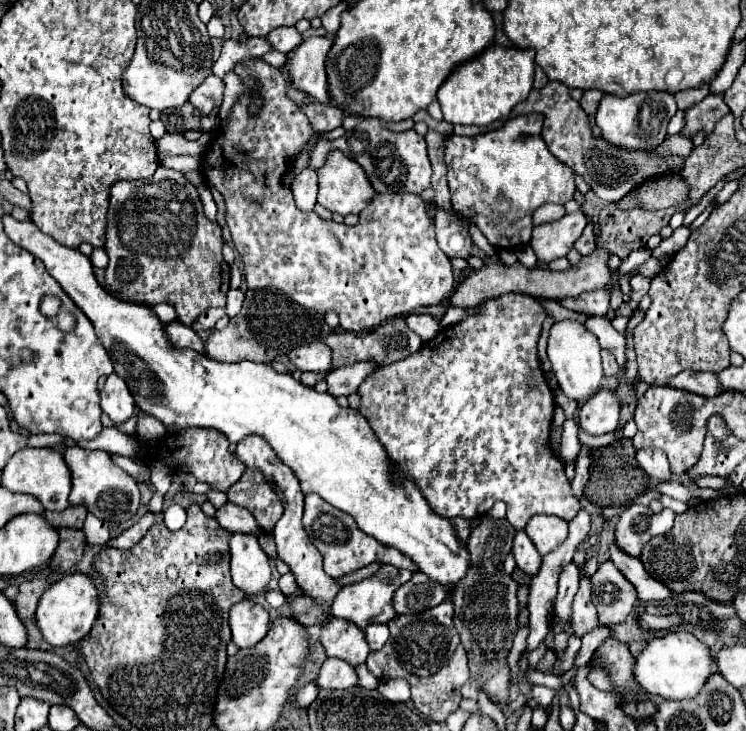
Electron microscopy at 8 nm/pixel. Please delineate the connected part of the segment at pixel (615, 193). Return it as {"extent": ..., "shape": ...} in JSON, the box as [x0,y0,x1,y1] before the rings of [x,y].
{"extent":[510,82,684,202],"shape":[[[548,82],[542,90],[532,90],[530,96],[512,110],[510,118],[526,114],[544,114],[544,140],[550,152],[560,162],[566,162],[574,172],[578,172],[592,186],[598,198],[606,202],[618,202],[622,196],[626,196],[626,192],[630,192],[634,186],[648,178],[670,170],[682,170],[684,158],[668,156],[666,160],[656,160],[652,158],[652,154],[630,154],[626,150],[610,146],[602,138],[594,138],[588,126],[586,112],[576,100],[570,98],[570,90],[562,82]]]}

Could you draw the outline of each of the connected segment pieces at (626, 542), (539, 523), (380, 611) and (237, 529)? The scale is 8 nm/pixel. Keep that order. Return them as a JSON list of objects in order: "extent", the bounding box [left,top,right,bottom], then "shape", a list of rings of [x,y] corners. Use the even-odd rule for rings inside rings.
[{"extent":[616,504,664,556],"shape":[[[632,504],[616,524],[616,542],[632,556],[640,556],[642,546],[656,534],[664,532],[664,516],[654,516],[644,504]]]},{"extent":[526,514,568,556],"shape":[[[538,514],[534,516],[528,524],[526,524],[526,534],[530,536],[530,540],[534,542],[536,550],[546,556],[550,552],[554,552],[568,534],[568,522],[560,520],[558,516],[544,516]]]},{"extent":[332,566,412,630],"shape":[[[380,566],[380,570],[378,570],[374,576],[364,578],[364,580],[360,580],[360,582],[354,582],[354,584],[350,584],[350,586],[344,586],[344,588],[336,594],[336,598],[334,598],[334,602],[332,602],[332,614],[334,614],[336,618],[346,618],[346,620],[354,622],[360,630],[364,630],[368,624],[374,624],[374,622],[386,624],[386,622],[390,622],[392,618],[396,618],[396,612],[394,608],[392,608],[392,594],[394,594],[394,590],[396,590],[400,584],[408,582],[410,576],[412,576],[410,570],[396,568],[396,566]]]},{"extent":[216,502,262,536],"shape":[[[226,502],[218,510],[216,520],[220,522],[222,528],[230,530],[232,534],[254,534],[254,536],[262,534],[262,530],[260,530],[258,522],[254,520],[254,516],[246,508],[234,506],[232,502]]]}]

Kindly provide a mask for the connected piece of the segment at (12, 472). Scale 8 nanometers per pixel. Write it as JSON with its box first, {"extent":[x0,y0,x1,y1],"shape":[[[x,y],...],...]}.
{"extent":[2,448,72,510],"shape":[[[24,448],[16,452],[2,470],[2,486],[10,492],[22,492],[38,498],[46,510],[64,510],[70,506],[68,494],[72,474],[64,456],[54,448]]]}

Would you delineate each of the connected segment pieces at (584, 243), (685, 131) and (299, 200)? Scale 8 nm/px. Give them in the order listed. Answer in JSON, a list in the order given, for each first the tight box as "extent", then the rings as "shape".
[{"extent":[574,220,596,256],"shape":[[[592,220],[588,222],[588,226],[584,228],[584,232],[582,232],[582,236],[576,240],[574,243],[574,248],[582,254],[582,256],[586,256],[591,254],[596,249],[596,234],[594,234],[594,224],[592,224]]]},{"extent":[680,94,730,138],"shape":[[[722,94],[706,96],[700,104],[688,108],[680,136],[694,138],[698,132],[704,132],[704,136],[708,138],[714,132],[714,110],[716,110],[716,122],[730,112],[730,108],[722,102]]]},{"extent":[290,170,318,210],"shape":[[[302,170],[290,186],[292,194],[294,194],[294,202],[300,210],[314,210],[316,204],[316,192],[318,192],[318,178],[316,178],[316,170]]]}]

